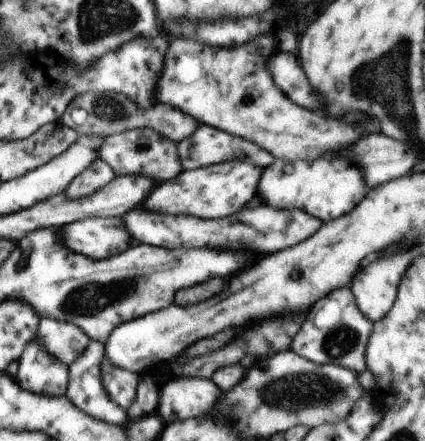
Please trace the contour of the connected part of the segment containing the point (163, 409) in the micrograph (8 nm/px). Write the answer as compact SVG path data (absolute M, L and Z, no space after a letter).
M192 376L191 378L169 377L164 386L158 415L170 425L176 421L200 418L207 412L216 399L220 389L210 381Z

